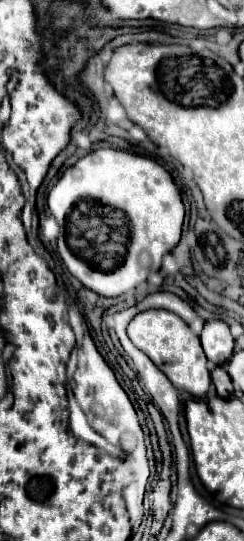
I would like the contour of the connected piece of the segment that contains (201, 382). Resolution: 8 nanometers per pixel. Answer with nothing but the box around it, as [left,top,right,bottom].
[128,310,210,398]

